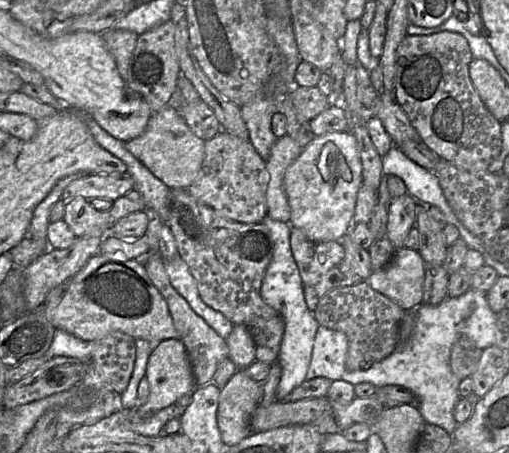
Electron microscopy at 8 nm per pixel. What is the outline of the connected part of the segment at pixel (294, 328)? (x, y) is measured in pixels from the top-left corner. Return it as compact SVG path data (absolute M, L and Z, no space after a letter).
M268 215L261 222L271 235L274 250L262 280L260 293L263 301L281 315L285 325L277 358L282 369L277 387L277 401L282 401L307 380L315 335L320 325L305 302L300 273L290 246L290 224L274 220Z

